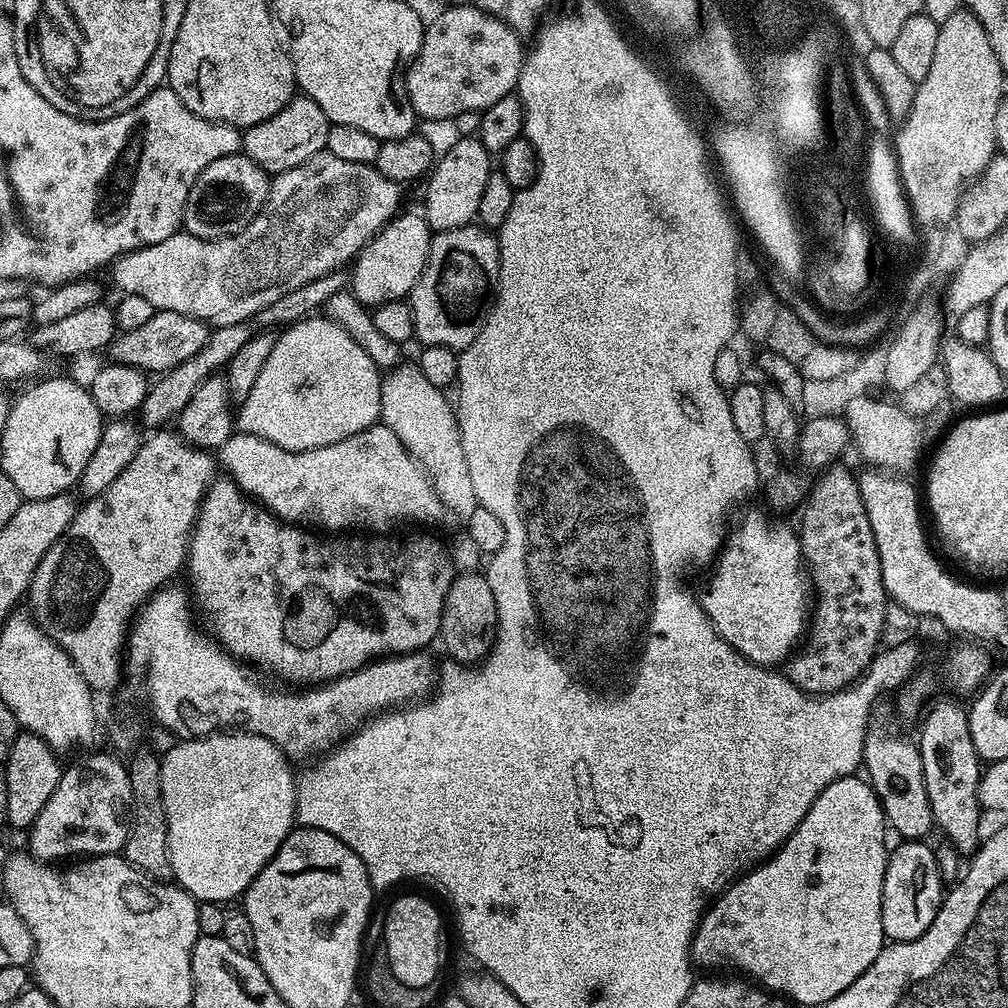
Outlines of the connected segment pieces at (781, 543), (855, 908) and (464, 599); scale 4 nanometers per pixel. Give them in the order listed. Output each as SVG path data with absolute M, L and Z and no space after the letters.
M752 508L741 518L740 524L733 528L731 525L711 569L713 572L708 580L708 597L703 597L702 603L704 613L710 618L718 635L730 647L738 650L738 654L755 664L780 666L797 651L809 627L810 580L806 575L804 555L800 552L797 529L793 525L791 528L788 524L775 524L771 520L773 517L767 511L764 512Z
M853 774L830 782L830 786L826 786L826 790L822 790L818 798L814 798L814 806L810 806L806 818L798 822L794 834L790 834L790 838L786 838L786 842L763 862L749 867L743 875L733 880L719 896L709 903L692 939L691 961L697 969L737 968L740 971L737 973L743 974L749 981L759 984L760 987L768 989L773 994L787 998L793 1005L823 1006L826 1002L830 1002L830 998L842 994L842 990L846 990L846 986L853 984L871 966L874 958L878 958L878 954L886 946L886 937L882 930L882 882L886 878L890 848L889 845L884 845L886 821L883 806L869 781L864 778L859 780L858 777L859 775Z
M479 571L457 575L452 581L450 590L446 594L446 602L442 610L442 622L440 623L439 643L444 643L444 648L449 652L451 659L458 664L476 666L484 657L492 651L496 642L496 603L494 602L494 590L490 590L490 582L487 575Z

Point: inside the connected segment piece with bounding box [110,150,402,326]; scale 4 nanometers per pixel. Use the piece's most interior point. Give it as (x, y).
(318, 216)

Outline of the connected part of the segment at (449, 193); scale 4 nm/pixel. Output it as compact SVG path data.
M456 138L453 141L453 144L441 156L439 153L438 159L433 163L432 171L427 177L427 180L429 179L428 189L424 192L422 215L433 233L449 232L476 220L478 202L482 199L482 190L486 187L486 178L490 178L490 174L494 171L493 153L488 152L486 146L482 146L479 138Z

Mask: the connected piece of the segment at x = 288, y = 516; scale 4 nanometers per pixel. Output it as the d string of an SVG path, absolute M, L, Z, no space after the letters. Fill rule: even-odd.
M383 422L372 424L353 437L309 452L282 450L282 446L274 446L274 442L266 442L266 438L237 431L218 449L218 460L219 456L228 467L227 475L245 495L275 514L281 522L311 526L316 530L329 528L332 534L340 534L345 530L364 530L360 528L369 528L372 534L384 534L395 529L392 528L395 524L404 524L407 520L413 520L416 524L436 524L446 516L445 506L432 481L428 479L427 472L409 454L406 446L402 446L398 434L394 434L394 430L387 428Z

